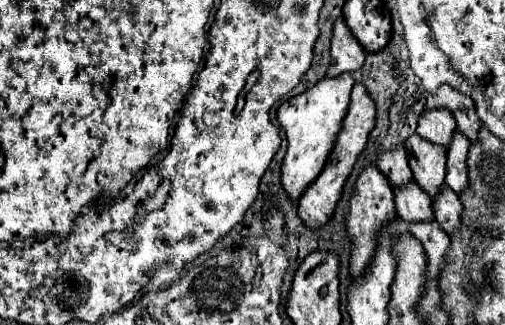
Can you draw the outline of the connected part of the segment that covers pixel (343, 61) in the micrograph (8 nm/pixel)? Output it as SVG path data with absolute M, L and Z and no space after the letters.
M339 18L333 28L333 40L331 40L331 66L327 68L327 76L335 78L343 72L355 72L365 62L365 50L355 40L351 30L347 28L345 20Z

